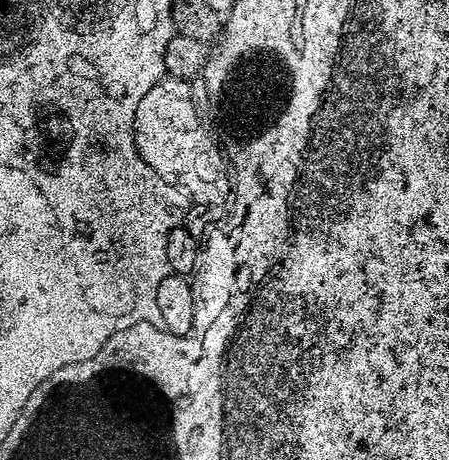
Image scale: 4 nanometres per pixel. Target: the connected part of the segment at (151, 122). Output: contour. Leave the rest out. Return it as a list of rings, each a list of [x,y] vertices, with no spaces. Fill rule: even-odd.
[[[163,77],[159,83],[152,85],[152,89],[148,89],[148,93],[144,93],[136,108],[136,149],[143,161],[156,169],[166,183],[182,188],[190,199],[195,195],[206,195],[206,199],[218,199],[218,195],[225,195],[230,199],[232,188],[226,183],[223,157],[194,118],[200,107],[194,101],[190,87],[191,84],[185,79]]]

